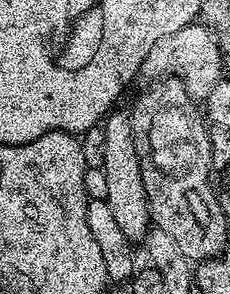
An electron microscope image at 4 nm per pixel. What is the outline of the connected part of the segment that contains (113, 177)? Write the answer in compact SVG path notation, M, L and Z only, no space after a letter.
M114 110L103 121L103 166L107 174L107 198L105 204L111 206L111 214L123 234L130 242L144 241L151 227L151 217L147 206L147 190L143 190L143 170L139 170L139 158L135 154L135 138L131 130L128 111Z

